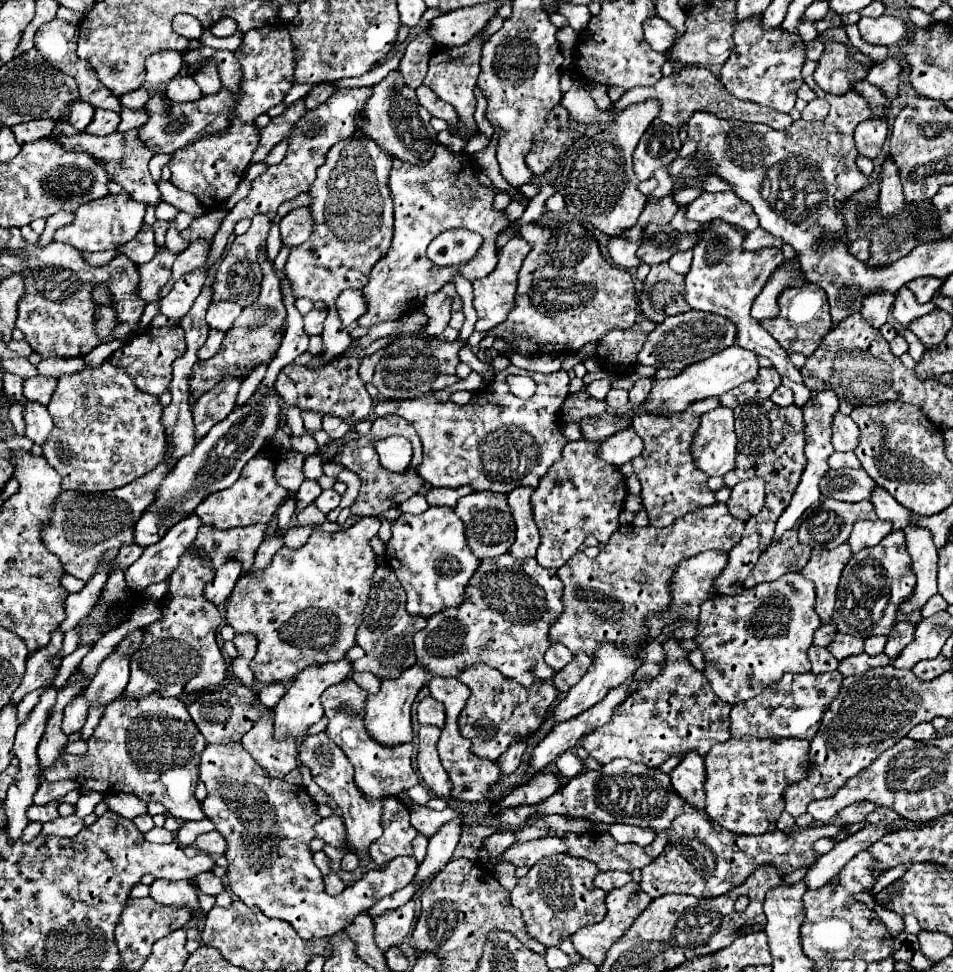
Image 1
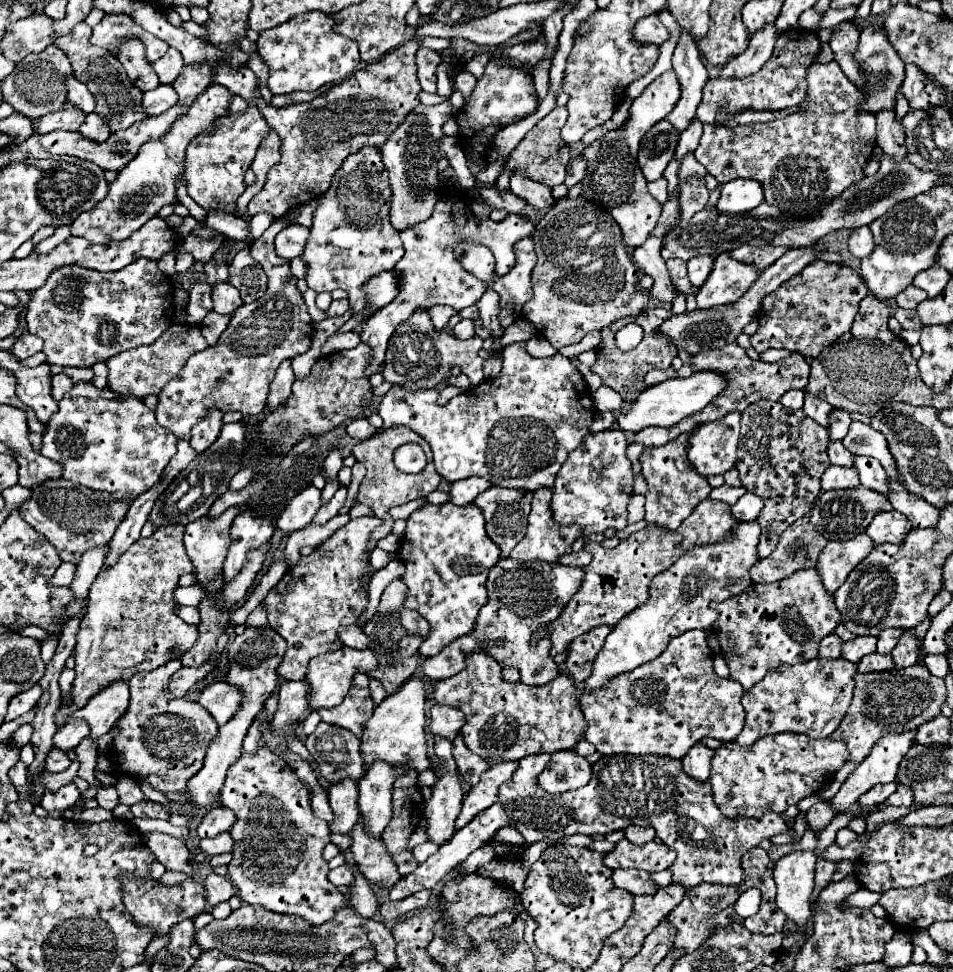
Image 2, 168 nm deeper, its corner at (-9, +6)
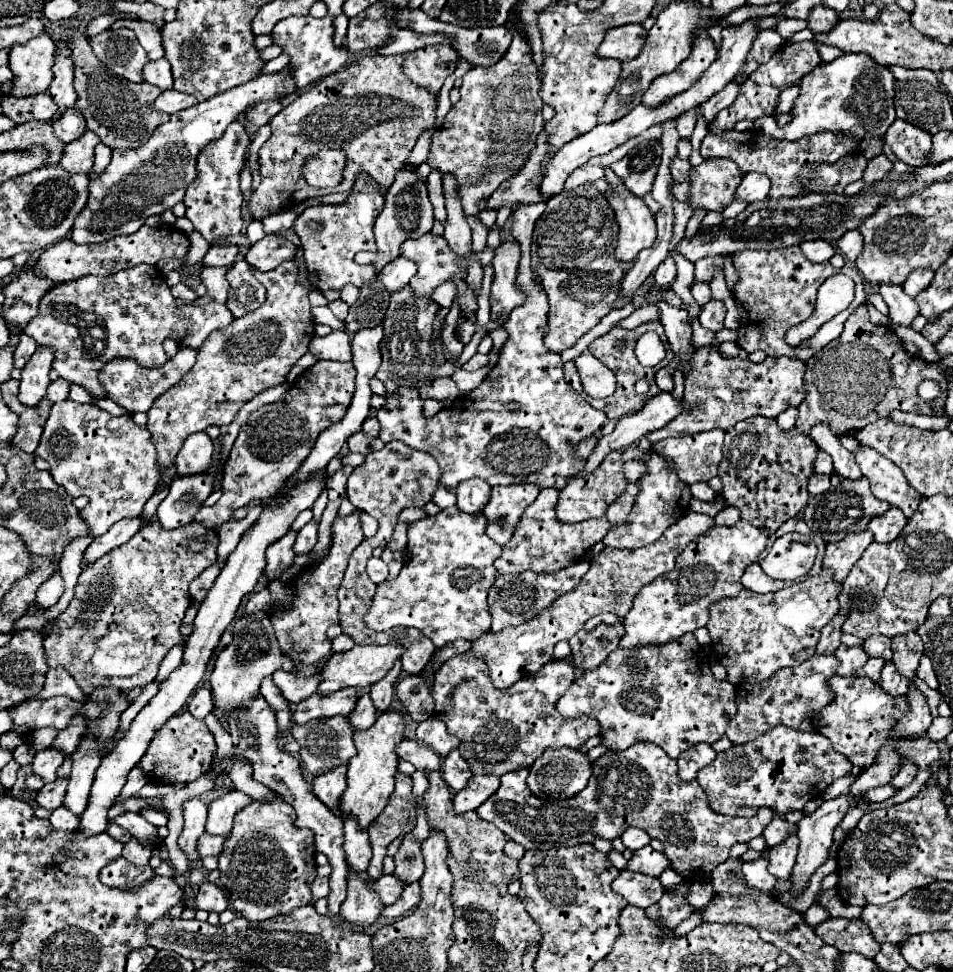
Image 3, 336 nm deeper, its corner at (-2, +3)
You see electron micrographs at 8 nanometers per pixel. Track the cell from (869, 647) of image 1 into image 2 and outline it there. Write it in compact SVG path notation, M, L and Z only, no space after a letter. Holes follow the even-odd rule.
M891 628L891 630L881 630L879 632L879 642L877 642L877 652L879 654L891 654L891 650L895 648L895 644L899 642L899 638L901 638L901 634L903 634L903 630L895 630L895 628Z

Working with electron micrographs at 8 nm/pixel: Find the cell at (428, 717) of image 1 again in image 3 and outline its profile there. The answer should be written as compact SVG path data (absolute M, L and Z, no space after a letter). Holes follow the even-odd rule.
M430 717L422 723L418 723L416 737L418 737L418 741L432 747L440 757L446 757L452 749L456 749L460 745L460 739L450 735L446 731L446 725L438 717Z

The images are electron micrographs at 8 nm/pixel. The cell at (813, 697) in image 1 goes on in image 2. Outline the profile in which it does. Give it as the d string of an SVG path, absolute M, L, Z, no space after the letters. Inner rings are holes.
M813 658L795 666L781 664L777 670L767 674L763 682L745 692L741 702L745 706L747 718L735 742L741 746L751 746L759 738L779 732L805 734L809 738L827 738L839 726L843 714L849 708L855 672L855 664L847 662L845 658Z

